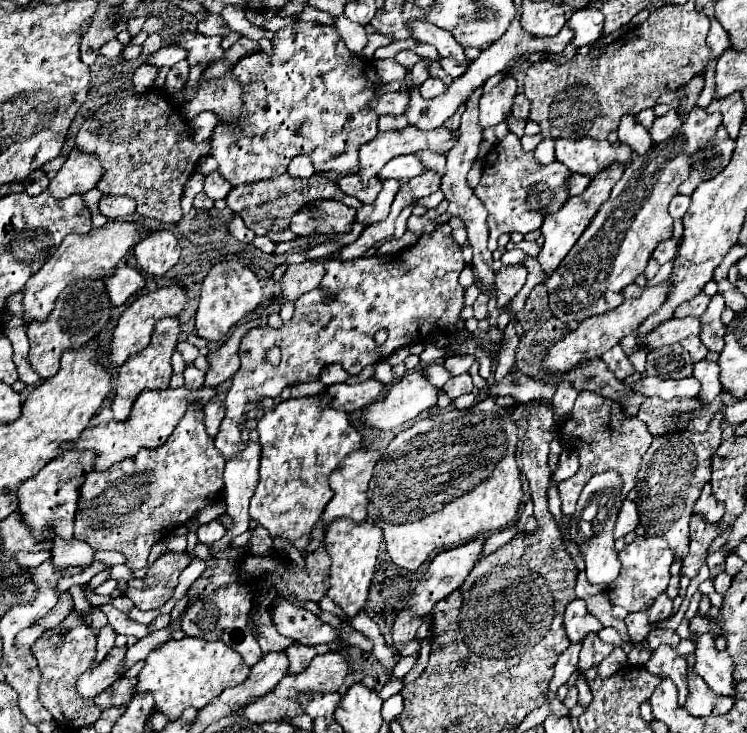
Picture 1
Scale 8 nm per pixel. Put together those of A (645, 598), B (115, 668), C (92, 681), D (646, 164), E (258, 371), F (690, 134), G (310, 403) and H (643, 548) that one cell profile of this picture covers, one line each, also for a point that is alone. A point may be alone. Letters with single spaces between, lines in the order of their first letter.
A H
B C
D F
E
G

